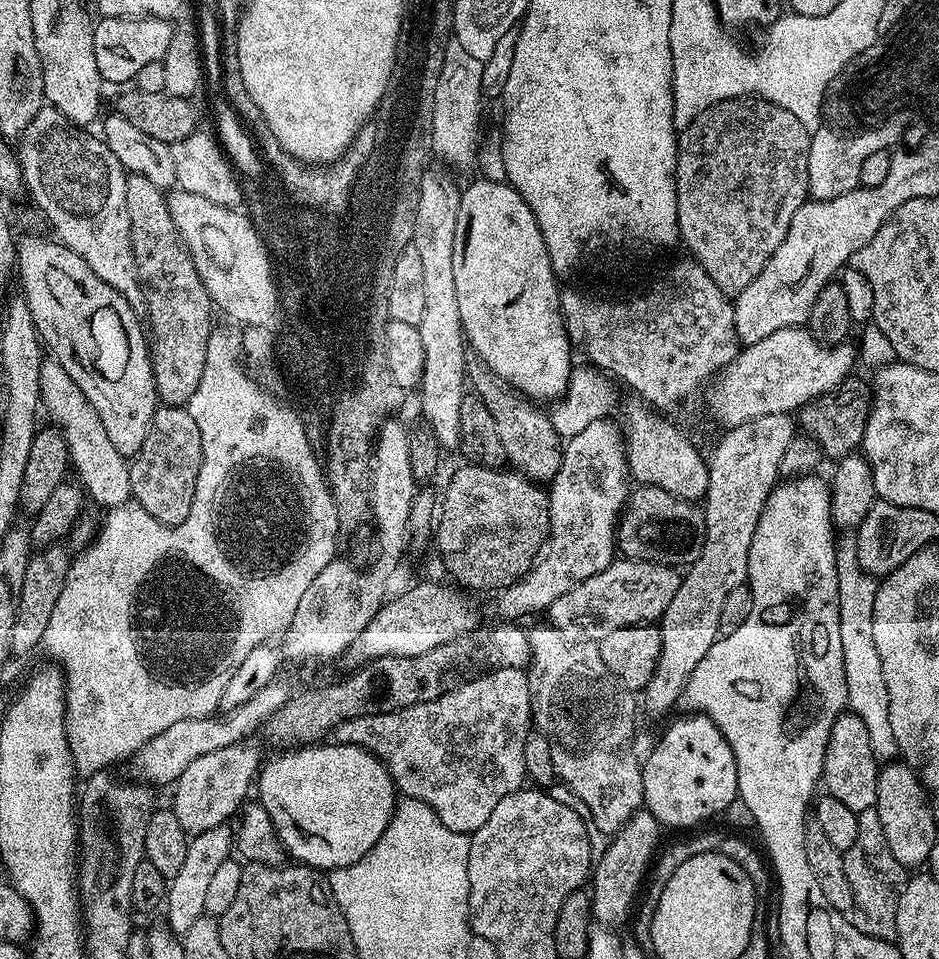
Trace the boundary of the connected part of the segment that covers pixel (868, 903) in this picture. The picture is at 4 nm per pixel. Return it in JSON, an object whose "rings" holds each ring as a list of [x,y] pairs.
{"rings":[[[867,808],[858,813],[858,835],[854,838],[854,846],[850,846],[850,850],[843,853],[846,879],[850,882],[850,890],[854,890],[854,906],[850,913],[853,926],[862,934],[870,934],[875,940],[895,941],[898,898],[910,876],[890,851],[890,845],[886,842],[886,833],[882,830],[882,818],[878,818],[875,808]]]}

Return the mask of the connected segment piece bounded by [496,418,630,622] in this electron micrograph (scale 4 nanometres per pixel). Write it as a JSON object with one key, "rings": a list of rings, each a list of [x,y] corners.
{"rings":[[[605,418],[591,422],[563,445],[558,472],[550,481],[548,493],[548,536],[532,568],[509,588],[499,589],[496,604],[505,621],[514,622],[530,612],[543,613],[566,590],[578,582],[594,578],[614,559],[616,525],[630,491],[626,445],[619,427]]]}

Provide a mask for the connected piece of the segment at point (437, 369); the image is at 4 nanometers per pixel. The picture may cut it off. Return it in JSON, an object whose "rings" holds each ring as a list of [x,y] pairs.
{"rings":[[[425,174],[421,178],[420,197],[416,208],[416,223],[411,225],[410,240],[415,244],[418,255],[422,258],[422,290],[426,296],[426,304],[422,306],[422,318],[419,322],[424,369],[420,372],[418,393],[420,392],[420,413],[423,420],[433,427],[434,434],[441,449],[455,449],[459,445],[458,410],[462,398],[466,395],[466,341],[464,329],[460,327],[458,314],[458,294],[454,291],[454,226],[458,224],[458,202],[461,189],[452,185],[448,176],[431,176]]]}

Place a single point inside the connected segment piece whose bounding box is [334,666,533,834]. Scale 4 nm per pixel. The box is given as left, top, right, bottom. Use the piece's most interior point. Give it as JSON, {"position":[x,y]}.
{"position":[461,754]}

